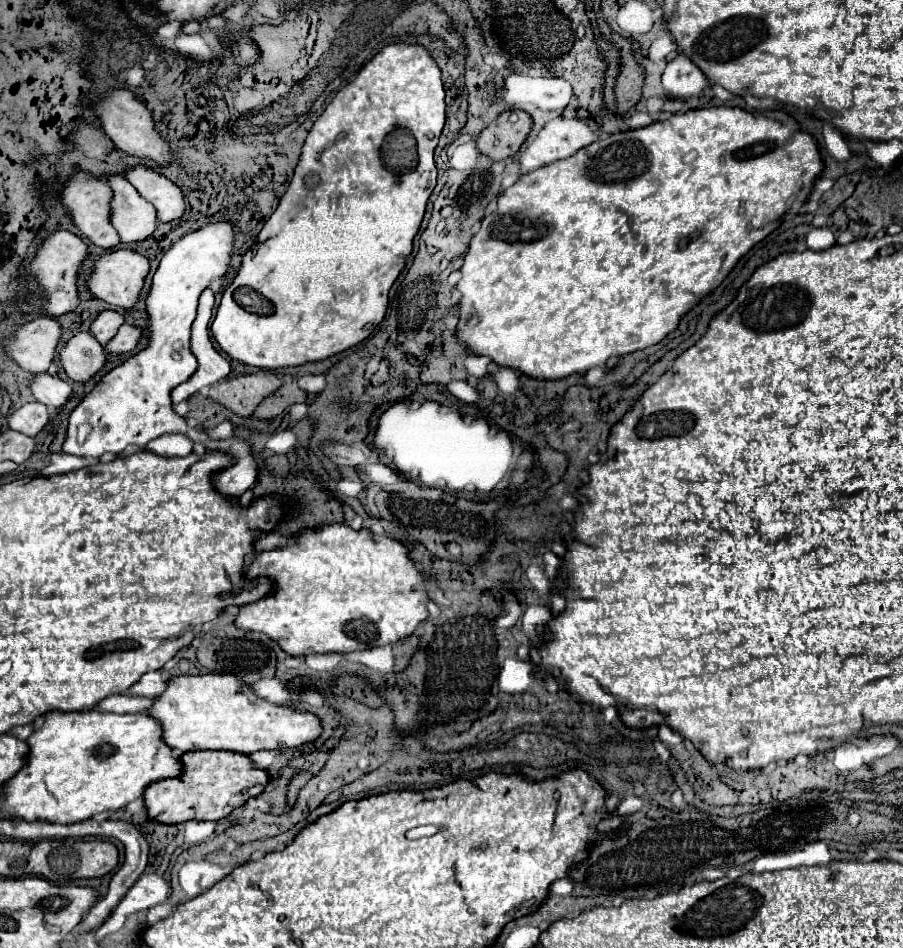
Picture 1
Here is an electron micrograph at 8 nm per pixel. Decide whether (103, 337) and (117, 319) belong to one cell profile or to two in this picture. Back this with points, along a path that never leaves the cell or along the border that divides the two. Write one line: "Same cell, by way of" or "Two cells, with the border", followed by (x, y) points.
Same cell, by way of (108, 328)

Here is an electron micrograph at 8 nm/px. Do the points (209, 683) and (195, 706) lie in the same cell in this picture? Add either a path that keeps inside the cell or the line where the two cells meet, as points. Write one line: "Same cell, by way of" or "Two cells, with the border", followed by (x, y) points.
Same cell, by way of (204, 697)

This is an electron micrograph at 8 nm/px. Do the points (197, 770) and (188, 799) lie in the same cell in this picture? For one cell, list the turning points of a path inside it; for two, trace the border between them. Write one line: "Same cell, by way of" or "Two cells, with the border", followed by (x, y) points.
Same cell, by way of (193, 785)

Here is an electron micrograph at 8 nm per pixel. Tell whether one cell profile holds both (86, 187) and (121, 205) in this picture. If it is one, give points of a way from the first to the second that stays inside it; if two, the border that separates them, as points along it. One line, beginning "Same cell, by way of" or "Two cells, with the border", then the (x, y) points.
Two cells, with the border (104, 180), (113, 192), (111, 223), (120, 235), (121, 243)

